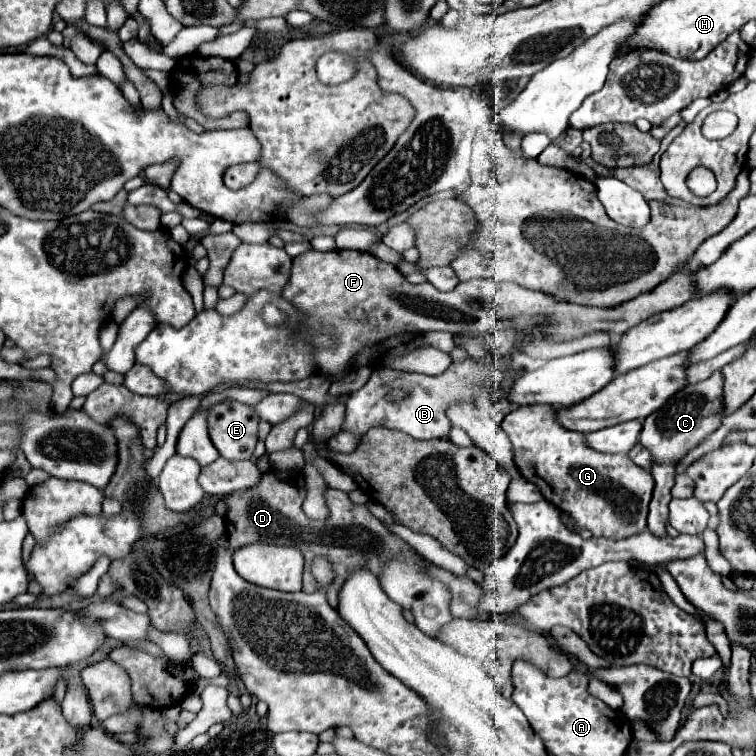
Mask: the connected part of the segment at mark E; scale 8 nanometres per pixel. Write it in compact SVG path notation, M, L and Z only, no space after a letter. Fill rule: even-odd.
M221 401L207 413L209 439L221 457L229 461L251 459L257 443L259 415L251 405Z

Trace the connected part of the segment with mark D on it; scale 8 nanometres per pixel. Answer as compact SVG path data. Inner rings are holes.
M271 469L263 473L261 481L255 487L235 491L219 501L227 505L225 513L225 525L227 525L227 549L233 553L239 547L245 547L249 543L257 541L267 541L267 543L277 543L285 547L295 547L303 553L305 557L305 575L303 575L303 591L305 593L315 593L319 587L317 579L311 573L311 563L317 557L325 557L331 563L331 569L335 573L335 579L325 587L329 603L337 609L337 591L341 589L341 583L345 581L345 575L353 567L365 567L379 575L381 563L389 559L395 551L405 549L407 543L403 543L399 537L391 535L385 531L383 523L373 517L365 505L355 505L345 491L339 489L325 489L325 501L329 507L329 517L325 521L315 521L309 519L301 503L307 495L307 483L303 471L295 469L285 471L285 469Z

